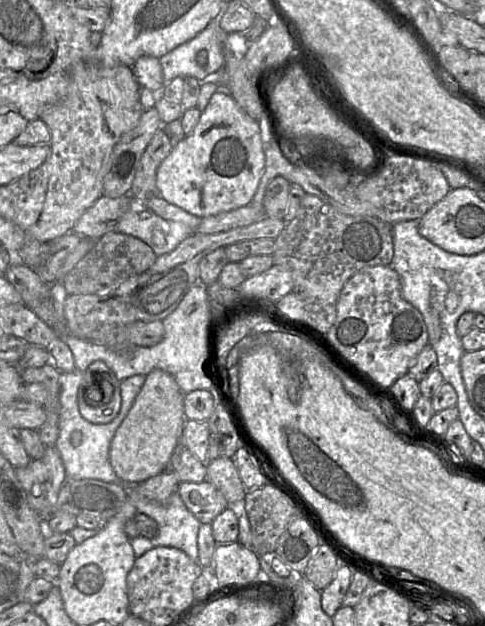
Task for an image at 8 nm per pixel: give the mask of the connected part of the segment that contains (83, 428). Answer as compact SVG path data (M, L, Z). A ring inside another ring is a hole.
M77 368L72 372L61 372L59 437L55 448L61 456L68 480L95 479L107 483L122 484L127 491L130 487L135 487L138 484L123 483L116 475L109 459L110 445L117 429L130 411L147 375L134 375L121 381L121 409L118 415L109 423L93 424L87 421L79 411L78 390L83 380L83 374Z

